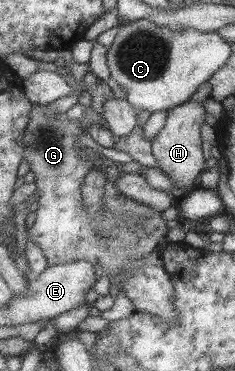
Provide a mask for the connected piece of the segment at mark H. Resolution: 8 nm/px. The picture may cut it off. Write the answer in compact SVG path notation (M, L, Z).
M187 100L180 106L170 108L164 127L151 139L151 152L154 161L158 163L158 169L166 174L172 182L172 187L186 195L190 191L190 185L198 177L198 173L204 169L204 157L200 151L200 125L206 117L202 102Z

